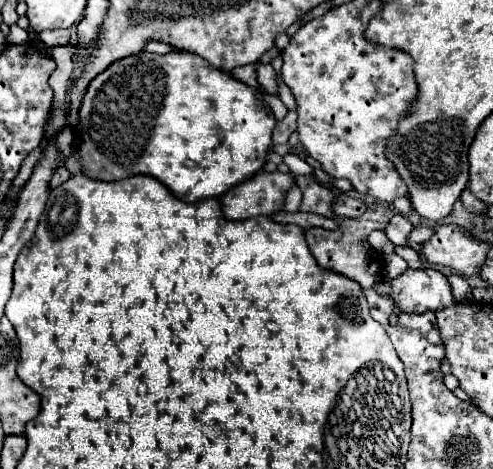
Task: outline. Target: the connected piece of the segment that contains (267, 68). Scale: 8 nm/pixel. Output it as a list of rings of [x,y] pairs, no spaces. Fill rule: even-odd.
[[[259,65],[257,67],[257,79],[259,79],[259,87],[267,93],[267,95],[277,95],[279,85],[277,85],[277,73],[271,65]]]

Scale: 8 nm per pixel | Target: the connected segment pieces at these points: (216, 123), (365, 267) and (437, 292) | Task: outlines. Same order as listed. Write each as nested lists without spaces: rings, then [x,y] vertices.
[[[141,51],[111,63],[89,83],[77,125],[81,165],[97,163],[99,179],[113,181],[137,173],[153,175],[177,193],[179,199],[193,203],[219,197],[259,173],[265,165],[277,119],[259,89],[215,69],[199,55],[189,51],[169,51],[167,55]]]
[[[373,203],[373,205],[367,205],[365,213],[361,217],[343,219],[339,229],[327,231],[327,229],[321,229],[321,227],[313,227],[313,229],[305,231],[305,237],[307,237],[307,243],[309,243],[309,249],[311,249],[313,257],[317,259],[317,263],[321,263],[321,267],[337,271],[341,275],[349,275],[351,279],[361,283],[361,287],[367,289],[367,287],[373,287],[373,285],[377,285],[379,281],[385,279],[385,275],[383,275],[383,257],[379,255],[377,249],[373,249],[373,245],[367,241],[367,237],[375,229],[383,231],[389,225],[393,215],[395,215],[395,211],[391,207]]]
[[[407,269],[389,283],[391,297],[403,313],[439,311],[455,303],[447,277],[435,269]]]

